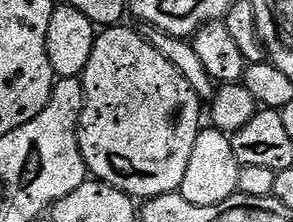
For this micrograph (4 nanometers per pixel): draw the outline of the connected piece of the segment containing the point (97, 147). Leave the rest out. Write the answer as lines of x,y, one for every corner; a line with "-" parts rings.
108,26
97,35
94,42
94,50
90,54
90,62
86,62
86,70
82,77
84,86
84,105
80,111
80,125
76,127
78,134
78,142
80,143
80,153
86,162
89,173
95,179
103,180
105,184
114,186
118,190
128,193
133,198
151,198
153,196
165,196
168,192
177,191
182,182
182,178
186,178
186,166
190,166
190,154
194,150
194,142
198,138
202,127
200,121
200,107
202,101
200,97
194,94
194,90
190,86
190,82
186,82
186,78
178,70
174,70
174,66
162,54
158,54
158,50
154,50
154,46
150,42
146,42
139,31
132,32
125,26

